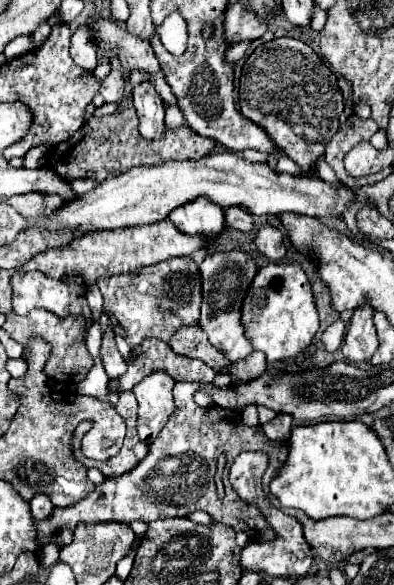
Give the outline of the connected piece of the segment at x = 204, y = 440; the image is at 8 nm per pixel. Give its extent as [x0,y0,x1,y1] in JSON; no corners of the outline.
[36,382,288,546]

